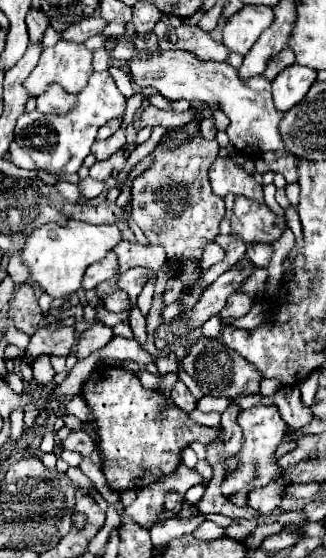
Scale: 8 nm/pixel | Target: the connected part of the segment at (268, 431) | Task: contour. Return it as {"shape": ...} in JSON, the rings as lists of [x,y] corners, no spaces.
{"shape":[[[260,405],[260,407],[240,411],[238,413],[238,425],[242,425],[244,435],[246,435],[246,441],[244,441],[242,451],[240,451],[240,461],[258,465],[258,477],[250,483],[250,487],[268,485],[276,475],[280,475],[280,469],[276,465],[276,459],[274,459],[274,451],[276,451],[276,447],[282,443],[282,439],[286,435],[286,423],[282,421],[276,405],[270,405],[270,407]]]}

